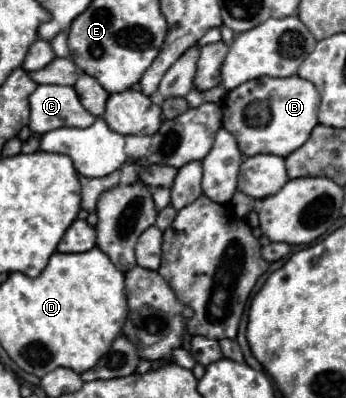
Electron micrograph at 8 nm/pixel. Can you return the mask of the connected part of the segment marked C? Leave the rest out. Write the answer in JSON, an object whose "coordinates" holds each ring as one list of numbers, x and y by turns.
{"coordinates":[[37,86,37,90,29,96,29,104,29,128,35,134,45,134,63,126,87,128,95,122,95,116,87,114,71,86]]}

